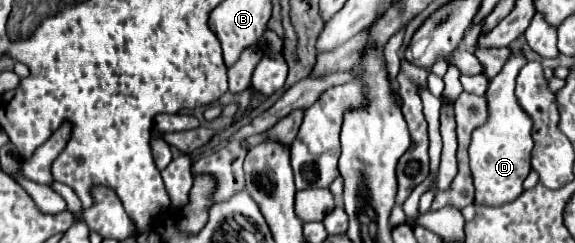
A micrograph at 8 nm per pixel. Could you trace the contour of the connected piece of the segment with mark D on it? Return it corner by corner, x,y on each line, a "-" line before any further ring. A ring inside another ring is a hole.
512,47
510,59
502,67
502,71
490,81
486,99
490,107
490,119
486,125
476,127
472,133
470,143
470,169
474,177
474,203
484,205
502,205
508,201
514,201
522,193
522,183
528,177
530,171
530,157
534,149
532,141
532,129
534,121
532,117
520,107
516,98
516,78
518,71
524,67
526,55
520,47

